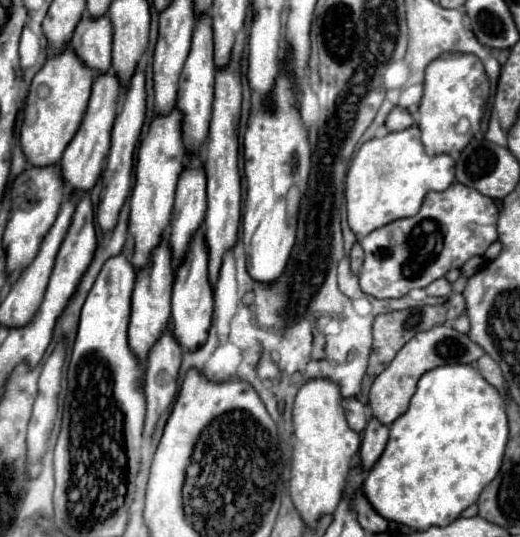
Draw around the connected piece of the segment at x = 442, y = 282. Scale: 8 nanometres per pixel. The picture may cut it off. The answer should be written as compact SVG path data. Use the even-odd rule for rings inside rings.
M444 277L432 281L432 283L426 287L426 295L430 295L430 297L446 297L448 293L450 293L450 283L448 283Z

